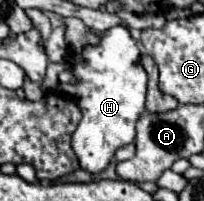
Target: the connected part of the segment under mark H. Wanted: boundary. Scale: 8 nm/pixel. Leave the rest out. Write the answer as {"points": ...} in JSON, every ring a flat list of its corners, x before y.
{"points":[[114,25,104,33,98,33,100,41,96,45,86,45,82,47,82,61,72,61,72,73,76,77,74,83,64,83,58,85,58,91,70,99,74,99,80,107,82,119,72,135,72,149,80,161,80,167,86,169,88,173,100,173,106,169,106,165,112,161,114,151,118,147,130,145,134,141,134,125,138,117,144,111,144,101,146,101,146,71,142,69,140,63,140,49,138,43,132,39,132,33,126,25]]}

